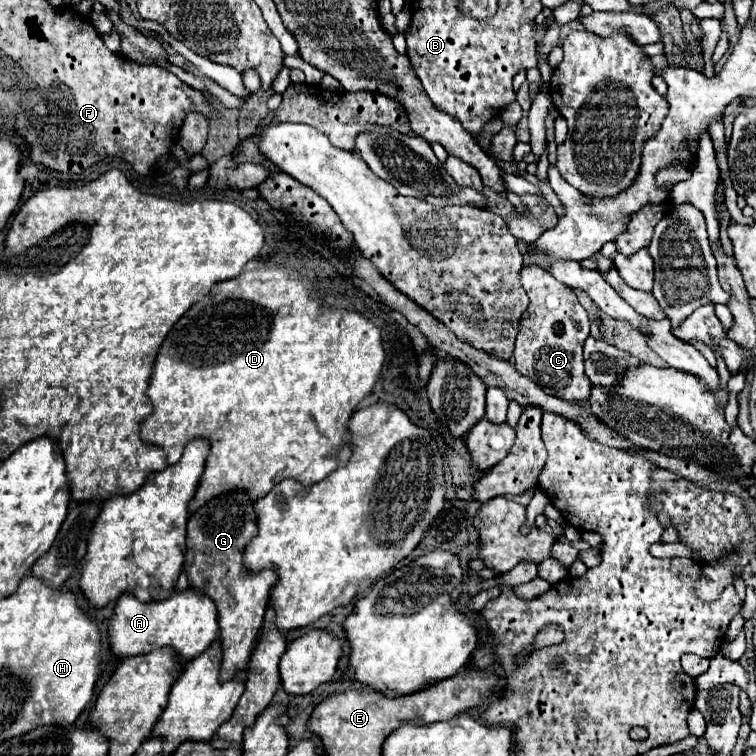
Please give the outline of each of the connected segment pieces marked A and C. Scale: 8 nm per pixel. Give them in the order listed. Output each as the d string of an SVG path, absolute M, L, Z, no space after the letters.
M194 589L174 591L166 601L160 603L140 603L134 595L122 595L114 607L114 615L108 623L108 639L114 657L126 659L134 655L144 655L154 649L172 647L178 663L186 665L192 657L198 657L216 641L218 637L218 617L216 607L208 597L200 597Z
M534 265L522 269L522 287L530 297L530 305L520 321L514 359L516 369L530 381L536 381L544 393L564 401L586 401L590 395L590 381L584 373L582 345L590 335L590 321L576 293L564 283L556 281L546 269Z

